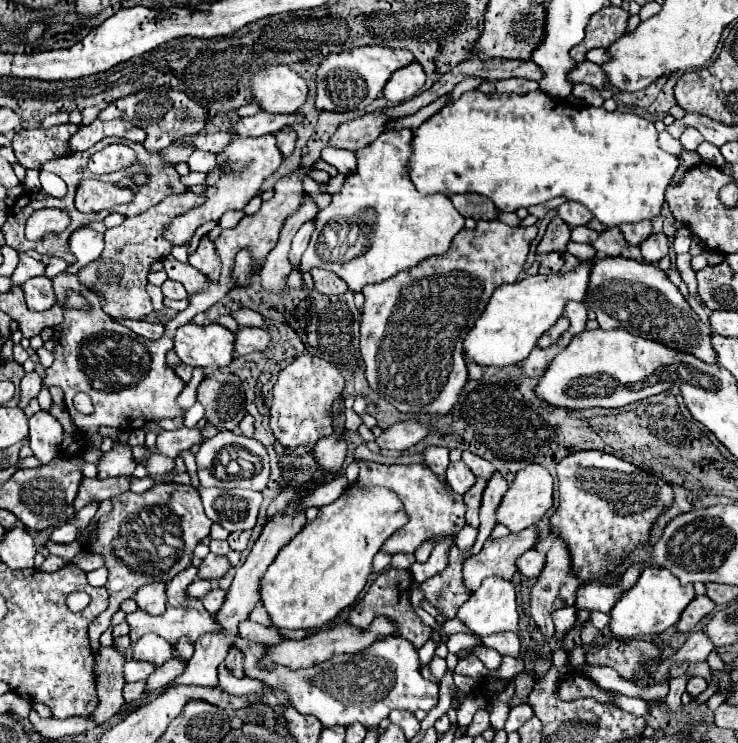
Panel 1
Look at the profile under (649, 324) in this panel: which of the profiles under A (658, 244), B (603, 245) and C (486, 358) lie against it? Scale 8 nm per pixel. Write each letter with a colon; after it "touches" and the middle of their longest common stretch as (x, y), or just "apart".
A: touches (648, 262)
B: touches (608, 255)
C: touches (587, 282)

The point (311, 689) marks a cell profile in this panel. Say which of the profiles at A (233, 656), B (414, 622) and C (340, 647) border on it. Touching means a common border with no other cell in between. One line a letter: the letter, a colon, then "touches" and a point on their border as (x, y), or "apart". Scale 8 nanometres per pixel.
A: touches (242, 658)
B: touches (408, 640)
C: touches (322, 661)

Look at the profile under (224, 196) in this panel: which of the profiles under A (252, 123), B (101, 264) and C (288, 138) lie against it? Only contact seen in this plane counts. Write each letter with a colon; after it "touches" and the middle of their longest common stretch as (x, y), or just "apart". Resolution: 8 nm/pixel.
A: touches (257, 136)
B: touches (180, 215)
C: touches (277, 146)

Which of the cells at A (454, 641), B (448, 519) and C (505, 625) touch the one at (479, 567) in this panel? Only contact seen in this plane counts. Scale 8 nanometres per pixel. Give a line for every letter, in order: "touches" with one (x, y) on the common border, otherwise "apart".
A: apart
B: apart
C: touches (488, 577)

